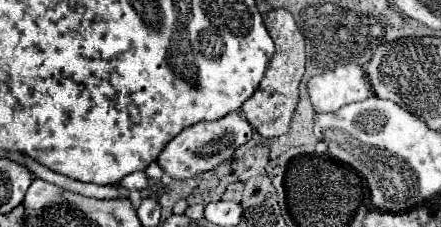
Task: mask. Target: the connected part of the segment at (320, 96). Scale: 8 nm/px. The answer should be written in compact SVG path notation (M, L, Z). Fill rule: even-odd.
M349 63L325 71L309 81L309 97L315 113L335 113L347 103L371 97L371 85L363 67Z

